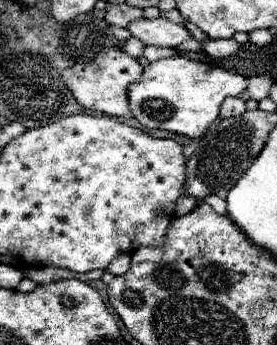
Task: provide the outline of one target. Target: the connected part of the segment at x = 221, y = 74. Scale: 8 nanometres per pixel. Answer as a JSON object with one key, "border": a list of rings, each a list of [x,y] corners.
{"border":[[[169,57],[149,63],[143,69],[141,79],[129,85],[129,109],[145,129],[163,129],[195,139],[219,117],[223,99],[229,95],[241,95],[245,87],[245,77],[235,71],[211,67],[187,57]]]}

